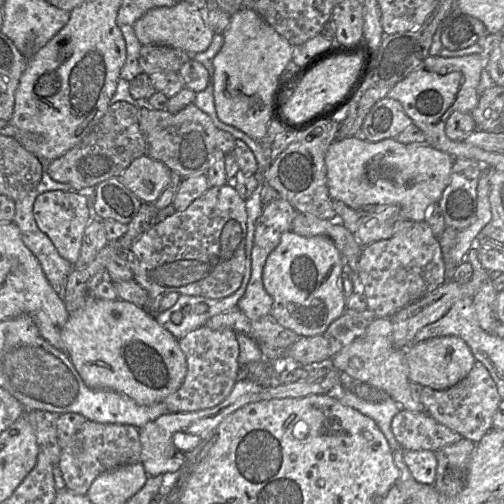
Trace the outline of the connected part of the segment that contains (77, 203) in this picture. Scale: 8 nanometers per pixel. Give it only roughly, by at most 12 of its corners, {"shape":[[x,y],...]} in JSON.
{"shape":[[85,191],[43,192],[38,228],[74,265],[93,218]]}

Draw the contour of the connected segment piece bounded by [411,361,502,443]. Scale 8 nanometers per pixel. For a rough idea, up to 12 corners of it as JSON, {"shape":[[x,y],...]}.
{"shape":[[480,361],[448,389],[411,382],[428,415],[478,443],[502,401]]}

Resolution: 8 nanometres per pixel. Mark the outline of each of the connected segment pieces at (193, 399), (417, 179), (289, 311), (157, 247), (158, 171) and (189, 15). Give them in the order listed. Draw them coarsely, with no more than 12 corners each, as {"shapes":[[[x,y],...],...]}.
{"shapes":[[[202,326],[179,340],[181,387],[162,403],[195,412],[223,402],[242,376],[237,333]],[[335,139],[332,199],[426,221],[454,159],[427,143]],[[284,232],[263,268],[270,316],[299,337],[347,309],[328,238]],[[229,180],[125,251],[155,318],[170,292],[222,299],[245,271]],[[142,155],[119,179],[142,202],[154,203],[171,171]],[[187,1],[135,22],[141,45],[206,51],[215,34]]]}

